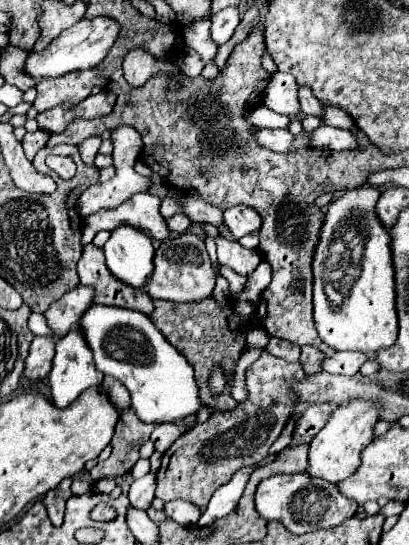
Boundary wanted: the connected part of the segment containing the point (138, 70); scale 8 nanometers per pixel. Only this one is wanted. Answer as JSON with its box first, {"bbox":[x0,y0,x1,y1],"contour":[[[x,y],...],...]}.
{"bbox":[122,49,179,87],"contour":[[[133,49],[127,53],[122,64],[124,77],[133,87],[141,87],[151,75],[159,73],[159,71],[179,71],[179,65],[175,63],[175,59],[155,59],[153,55],[149,55],[143,49]]]}

